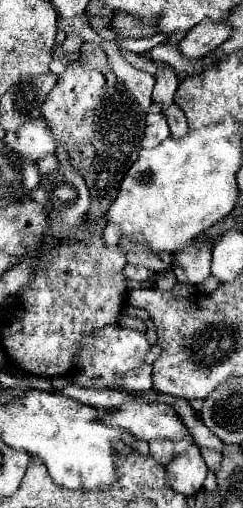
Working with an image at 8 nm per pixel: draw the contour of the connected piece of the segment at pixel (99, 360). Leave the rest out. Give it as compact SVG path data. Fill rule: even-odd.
M109 325L105 329L99 329L93 335L89 335L89 339L85 339L81 359L79 359L79 375L75 375L75 379L89 387L103 389L111 385L115 379L119 379L121 375L125 375L129 369L139 367L149 347L151 345L145 333L137 333L121 325Z

